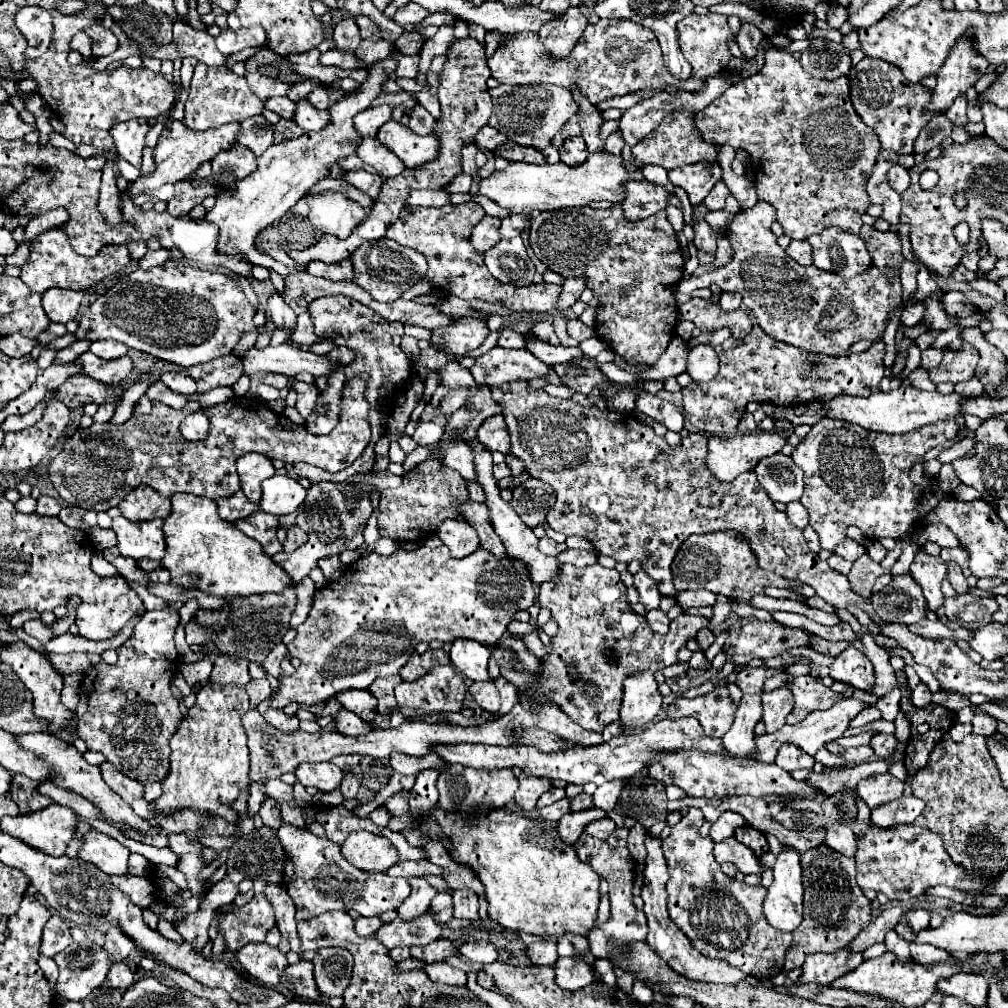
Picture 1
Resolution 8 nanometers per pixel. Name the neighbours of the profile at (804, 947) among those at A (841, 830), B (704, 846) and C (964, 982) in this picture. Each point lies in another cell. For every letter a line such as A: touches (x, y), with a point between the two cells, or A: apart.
A: touches (837, 851)
B: touches (784, 957)
C: apart

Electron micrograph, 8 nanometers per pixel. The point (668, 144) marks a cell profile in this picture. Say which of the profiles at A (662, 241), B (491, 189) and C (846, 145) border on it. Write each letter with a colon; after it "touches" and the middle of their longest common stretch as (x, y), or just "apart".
A: apart
B: touches (638, 159)
C: touches (708, 141)

